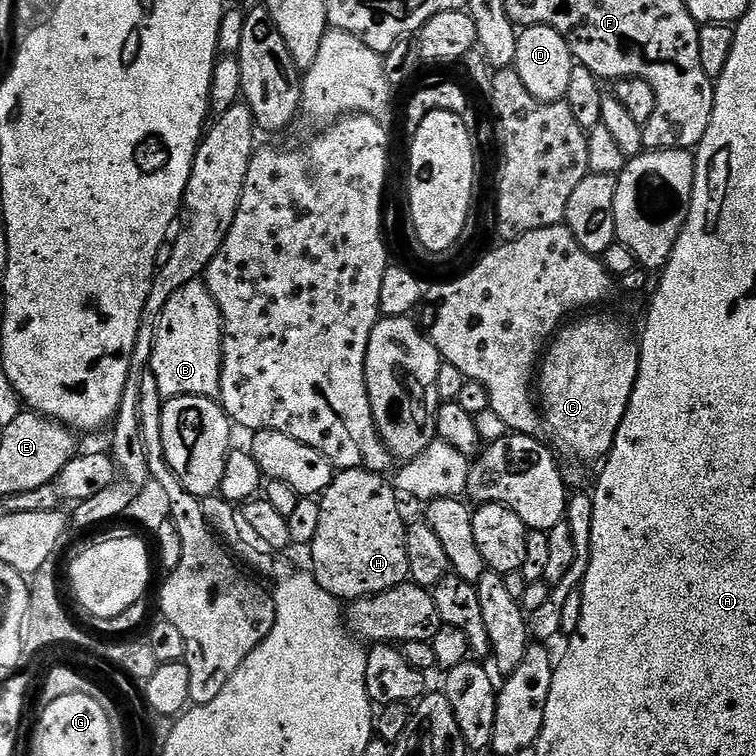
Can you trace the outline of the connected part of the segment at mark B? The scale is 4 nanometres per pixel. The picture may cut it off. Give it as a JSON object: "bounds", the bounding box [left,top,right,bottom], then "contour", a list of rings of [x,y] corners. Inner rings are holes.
{"bounds":[151,279,224,400],"contour":[[[203,279],[192,280],[170,302],[166,302],[166,310],[162,310],[162,318],[158,322],[158,334],[154,338],[151,379],[156,383],[164,398],[174,396],[201,396],[216,400],[220,395],[220,379],[222,378],[222,342],[224,341],[224,319],[220,313],[218,302],[210,294]]]}

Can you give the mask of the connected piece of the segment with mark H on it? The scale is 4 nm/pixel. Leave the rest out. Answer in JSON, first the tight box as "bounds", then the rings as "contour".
{"bounds":[310,468,409,602],"contour":[[[345,468],[333,475],[330,486],[319,497],[318,534],[314,534],[310,545],[310,571],[322,586],[322,590],[326,590],[341,602],[351,602],[367,596],[377,596],[391,588],[397,588],[409,579],[406,554],[408,530],[406,519],[404,520],[403,514],[400,513],[400,504],[396,499],[398,493],[387,475],[365,468]]]}

